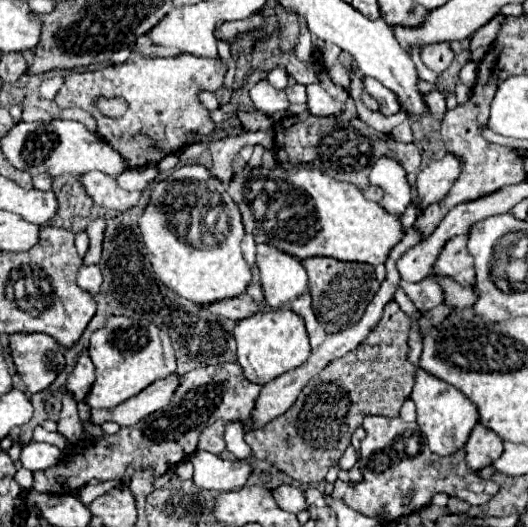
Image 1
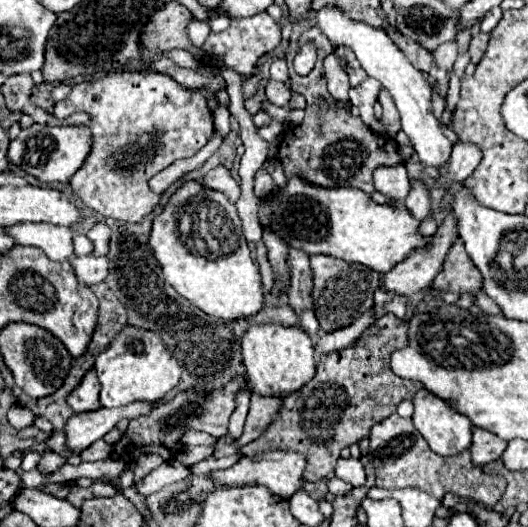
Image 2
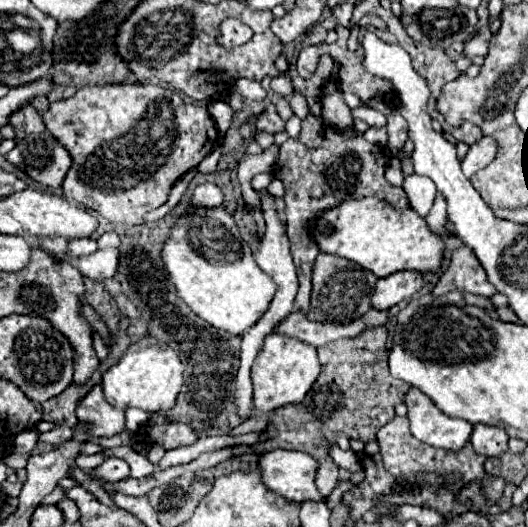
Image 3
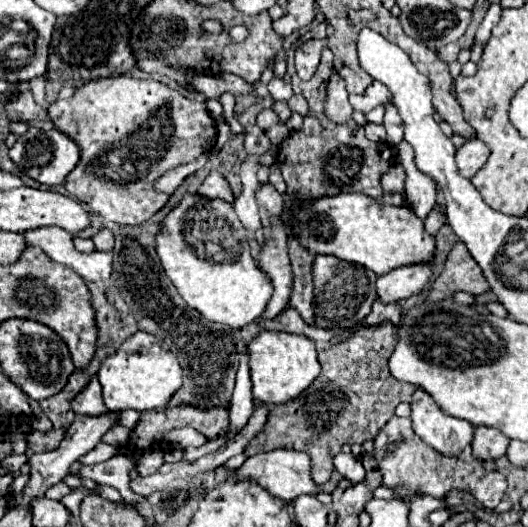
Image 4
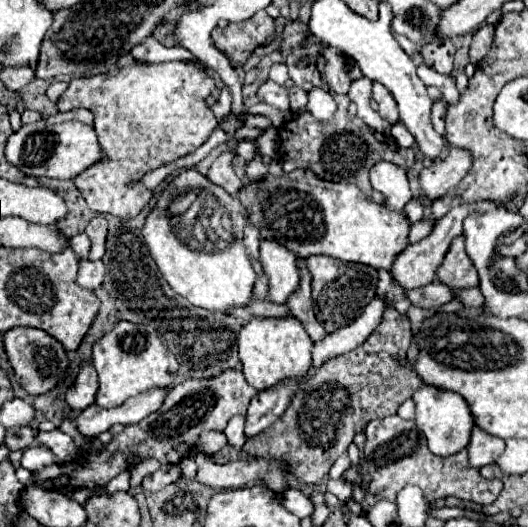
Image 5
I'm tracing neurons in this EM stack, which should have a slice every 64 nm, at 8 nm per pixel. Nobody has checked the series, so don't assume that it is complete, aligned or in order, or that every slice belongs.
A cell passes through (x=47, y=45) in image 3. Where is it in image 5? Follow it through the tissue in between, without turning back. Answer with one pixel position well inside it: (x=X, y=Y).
(x=6, y=26)

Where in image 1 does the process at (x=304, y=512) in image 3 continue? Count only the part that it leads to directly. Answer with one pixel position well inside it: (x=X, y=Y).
(x=292, y=500)

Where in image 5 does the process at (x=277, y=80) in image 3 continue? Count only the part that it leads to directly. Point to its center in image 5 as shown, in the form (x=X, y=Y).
(x=272, y=93)

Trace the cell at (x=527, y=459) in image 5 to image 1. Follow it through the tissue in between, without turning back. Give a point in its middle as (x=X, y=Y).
(x=519, y=460)

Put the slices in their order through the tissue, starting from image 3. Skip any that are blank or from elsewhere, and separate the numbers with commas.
3, 4, 2, 5, 1

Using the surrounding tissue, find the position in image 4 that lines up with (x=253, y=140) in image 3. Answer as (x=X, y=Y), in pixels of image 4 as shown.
(x=253, y=140)

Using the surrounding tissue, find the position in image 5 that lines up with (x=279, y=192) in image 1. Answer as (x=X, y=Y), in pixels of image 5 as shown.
(x=279, y=192)

